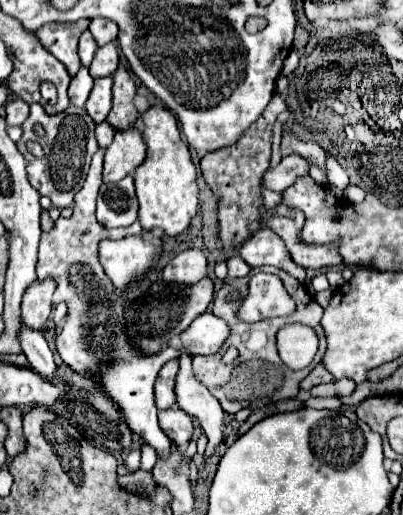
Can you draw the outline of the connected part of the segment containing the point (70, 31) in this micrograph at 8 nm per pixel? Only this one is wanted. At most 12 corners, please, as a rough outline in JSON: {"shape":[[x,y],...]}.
{"shape":[[89,20],[47,24],[37,32],[39,42],[71,76],[81,68],[79,36]]}

